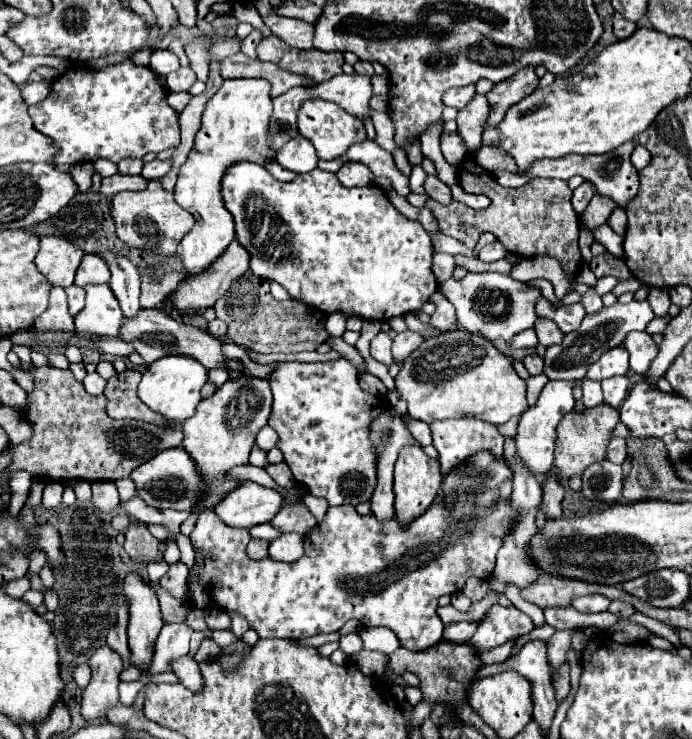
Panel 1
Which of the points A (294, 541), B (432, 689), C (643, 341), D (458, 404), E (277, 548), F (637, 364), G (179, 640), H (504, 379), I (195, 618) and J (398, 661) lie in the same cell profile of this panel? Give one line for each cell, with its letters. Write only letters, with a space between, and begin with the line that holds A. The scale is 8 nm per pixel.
A E
B J
C F
D H
G
I

